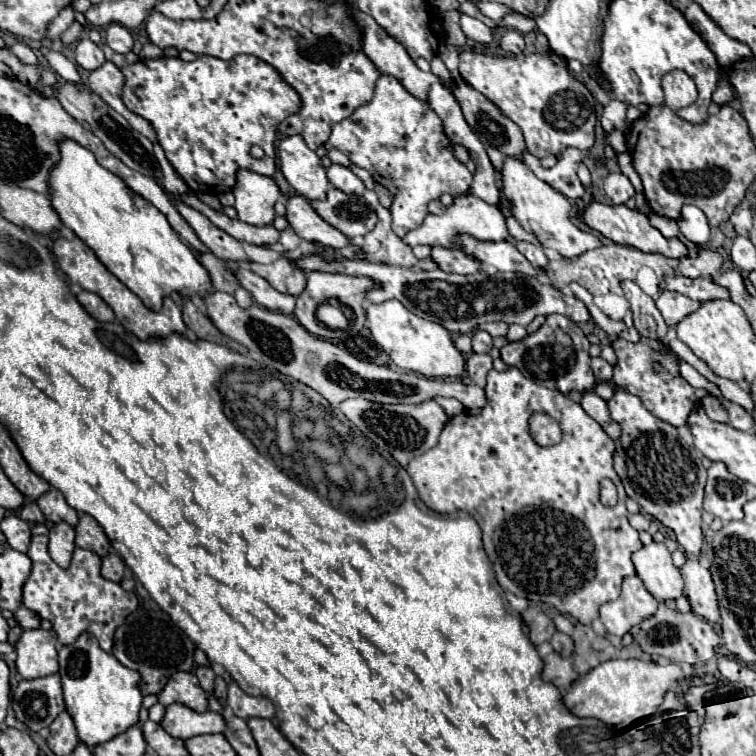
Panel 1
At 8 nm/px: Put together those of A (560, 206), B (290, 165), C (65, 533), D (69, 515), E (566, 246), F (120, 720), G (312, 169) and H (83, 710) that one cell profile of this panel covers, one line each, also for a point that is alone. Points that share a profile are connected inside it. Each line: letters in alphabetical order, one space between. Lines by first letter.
A E
B G
C
D
F H

